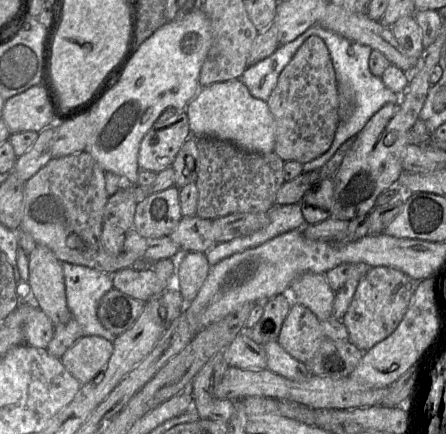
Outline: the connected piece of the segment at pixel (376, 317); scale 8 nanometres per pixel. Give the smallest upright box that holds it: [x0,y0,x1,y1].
[341,267,417,352]

